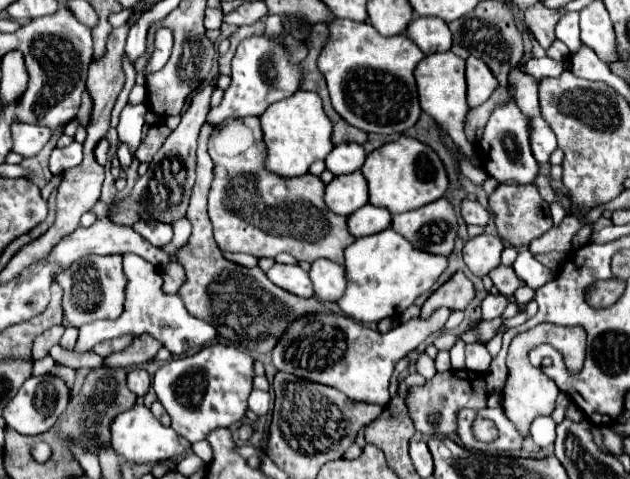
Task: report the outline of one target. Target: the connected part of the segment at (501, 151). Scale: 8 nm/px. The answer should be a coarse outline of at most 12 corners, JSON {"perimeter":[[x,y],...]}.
{"perimeter":[[493,110],[477,154],[499,182],[531,184],[539,164],[527,118]]}

